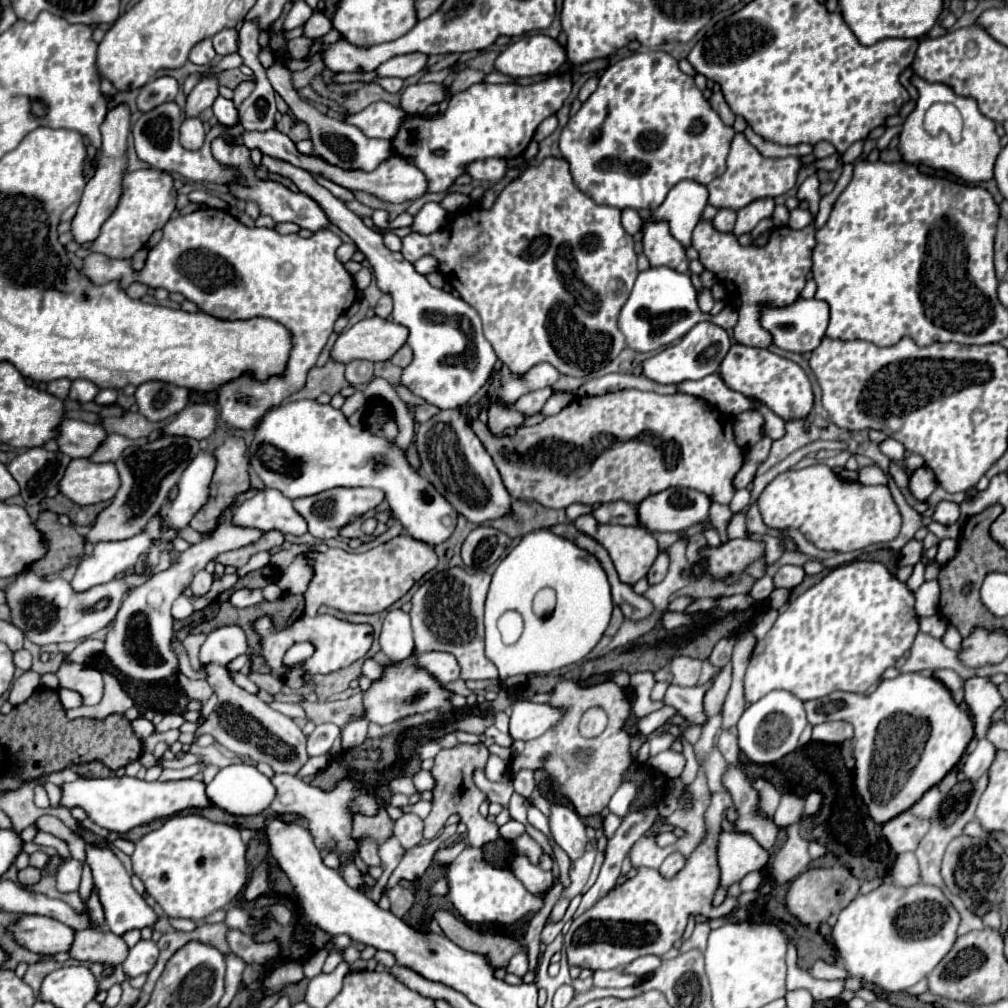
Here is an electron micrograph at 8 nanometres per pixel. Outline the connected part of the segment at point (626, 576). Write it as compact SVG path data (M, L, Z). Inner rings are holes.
M579 516L575 522L575 528L579 532L585 532L587 536L591 536L593 540L597 540L611 556L615 568L617 568L617 574L619 578L633 586L637 580L645 578L651 564L655 562L657 554L659 554L659 546L657 546L657 540L653 538L653 534L641 526L611 526L611 524L597 524L593 516Z

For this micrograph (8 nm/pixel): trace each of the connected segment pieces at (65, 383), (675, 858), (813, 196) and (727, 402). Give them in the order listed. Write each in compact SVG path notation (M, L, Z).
M59 378L59 380L53 380L47 384L47 392L65 400L67 398L67 392L69 392L69 386L71 386L71 380L69 378Z
M673 852L673 854L669 854L669 856L665 858L665 862L661 864L659 872L661 872L665 878L671 878L671 876L675 876L683 866L685 866L685 856L681 856L681 852Z
M815 174L809 176L809 178L799 186L799 190L797 190L797 200L799 200L799 202L801 202L801 200L807 200L811 214L817 212L821 194L819 194L819 180L817 180Z
M717 374L705 376L705 378L695 380L695 382L691 382L691 380L681 382L679 390L683 394L701 396L709 404L713 404L713 408L717 408L719 412L723 412L727 416L737 416L737 414L741 414L745 410L757 410L757 402L745 398L739 392L729 390Z

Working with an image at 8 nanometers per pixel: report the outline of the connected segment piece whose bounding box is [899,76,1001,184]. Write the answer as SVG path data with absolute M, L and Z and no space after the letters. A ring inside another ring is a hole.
M913 76L911 82L919 90L919 98L917 98L915 112L911 112L907 116L907 120L903 122L903 132L901 132L901 140L899 140L899 150L903 154L903 160L909 162L909 164L927 164L927 166L937 168L937 170L953 172L955 176L959 176L961 180L965 180L969 184L979 184L979 182L991 180L995 160L997 160L997 156L1001 152L1001 142L999 142L997 132L995 132L995 122L979 112L977 102L973 98L957 96L945 84L925 82L925 80L917 78L917 76ZM937 102L953 104L959 110L959 114L963 116L963 138L961 138L959 144L951 144L949 138L945 138L945 134L941 134L939 138L933 138L933 136L927 134L927 130L923 126L923 116L925 116L927 108L931 104L937 104Z

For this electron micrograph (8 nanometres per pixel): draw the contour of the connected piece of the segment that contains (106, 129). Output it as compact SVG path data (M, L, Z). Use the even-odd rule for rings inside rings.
M117 104L109 108L105 122L101 124L101 148L95 156L95 174L85 184L79 208L75 218L71 220L71 234L77 244L91 244L99 232L103 222L113 214L113 210L119 204L119 198L123 194L123 176L127 174L127 136L131 128L131 110L127 104Z

